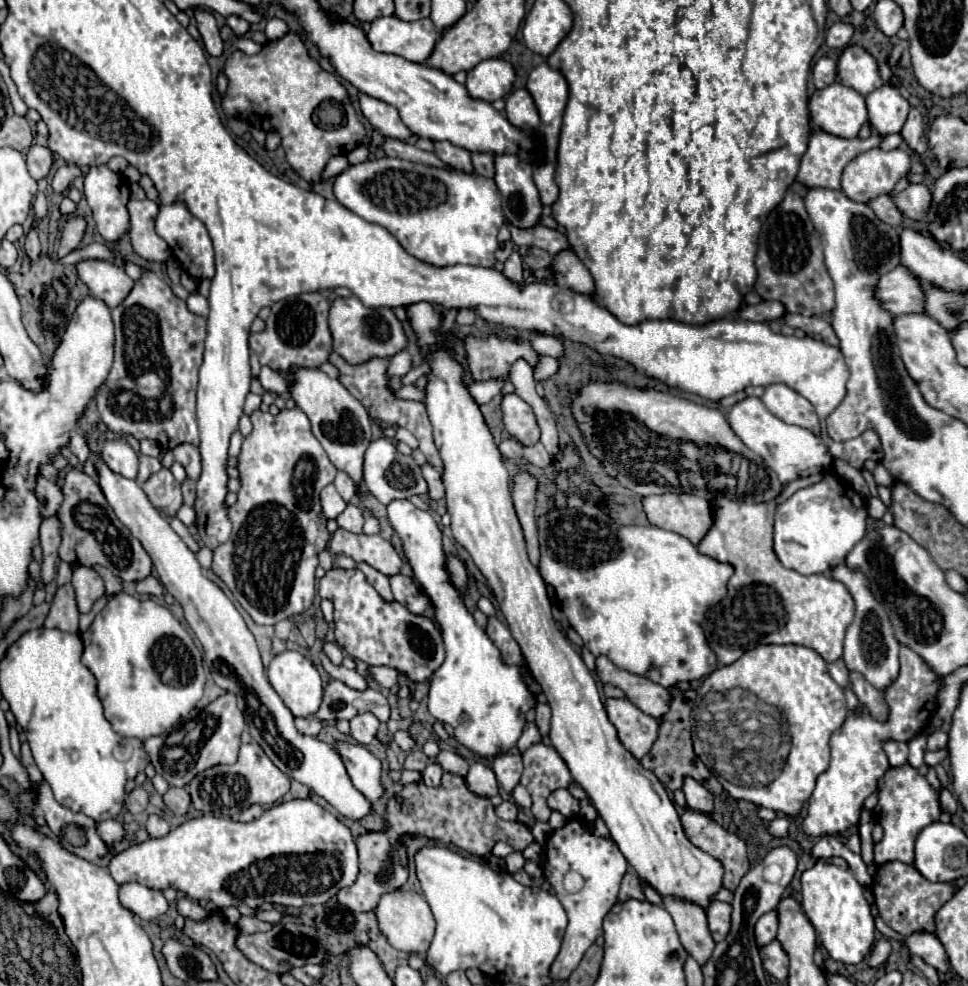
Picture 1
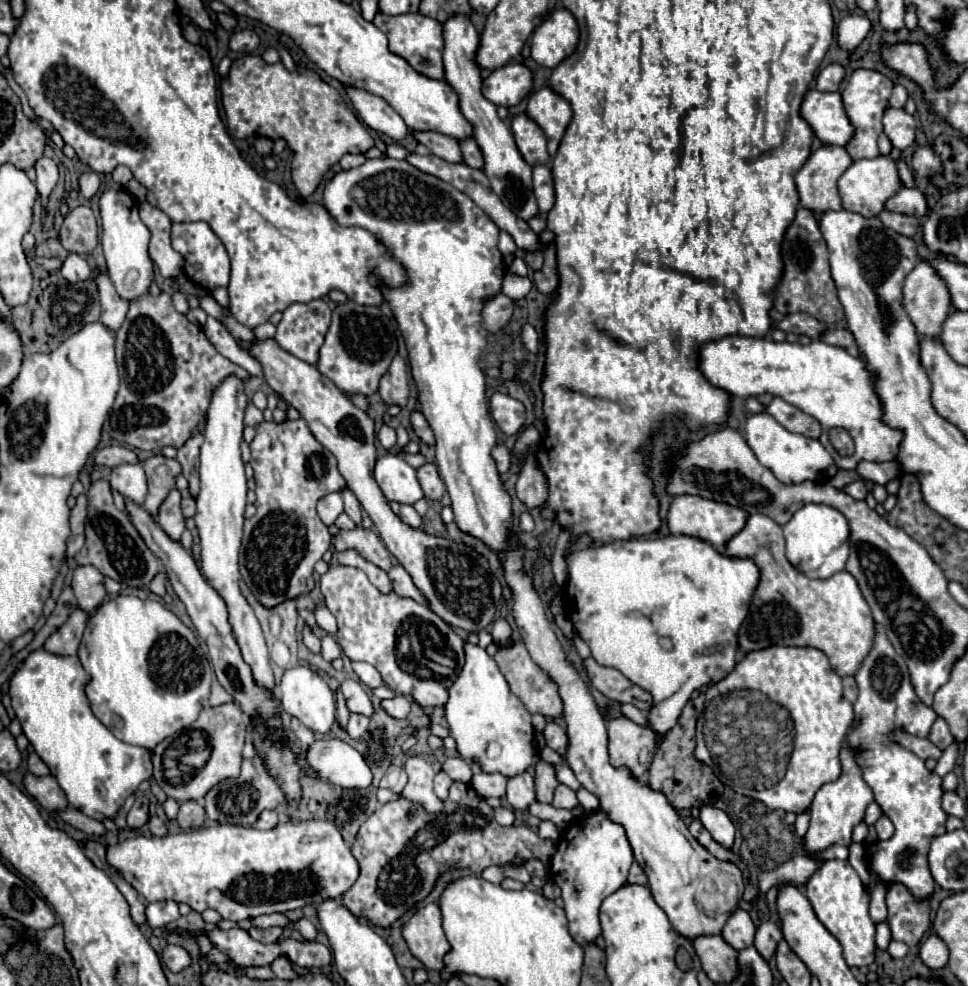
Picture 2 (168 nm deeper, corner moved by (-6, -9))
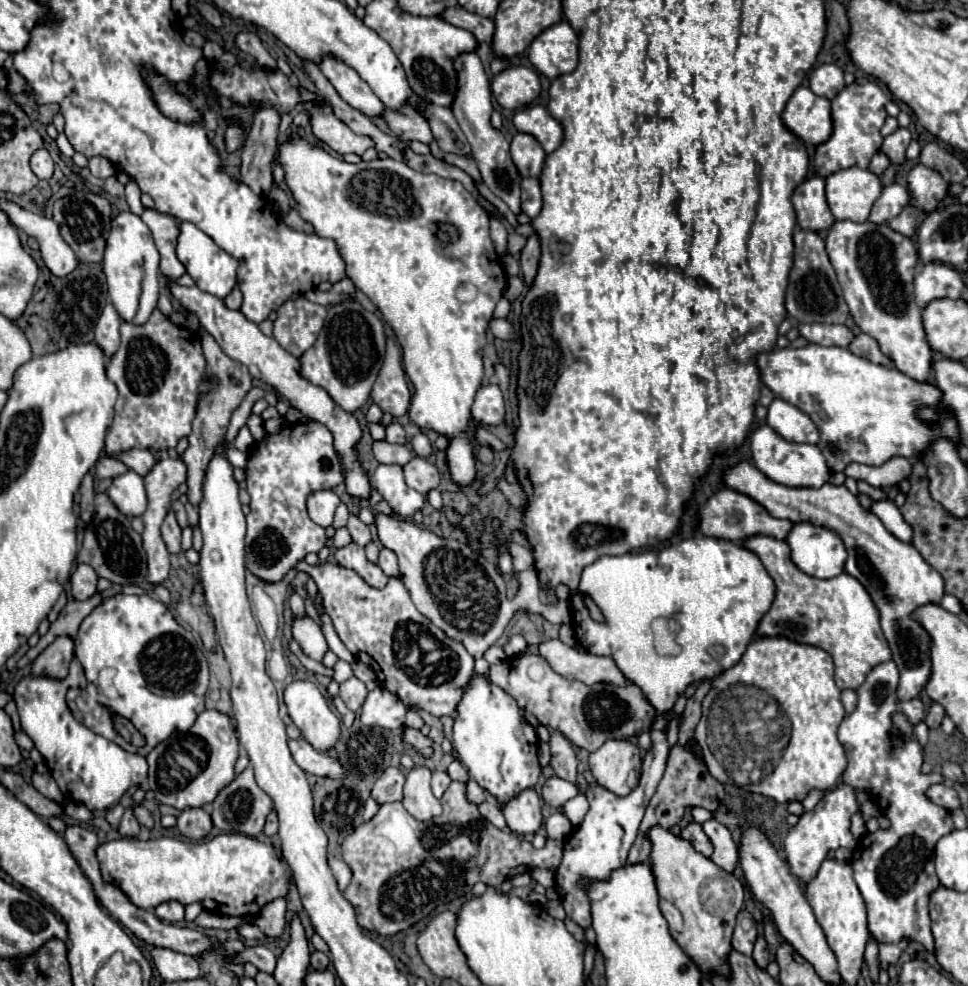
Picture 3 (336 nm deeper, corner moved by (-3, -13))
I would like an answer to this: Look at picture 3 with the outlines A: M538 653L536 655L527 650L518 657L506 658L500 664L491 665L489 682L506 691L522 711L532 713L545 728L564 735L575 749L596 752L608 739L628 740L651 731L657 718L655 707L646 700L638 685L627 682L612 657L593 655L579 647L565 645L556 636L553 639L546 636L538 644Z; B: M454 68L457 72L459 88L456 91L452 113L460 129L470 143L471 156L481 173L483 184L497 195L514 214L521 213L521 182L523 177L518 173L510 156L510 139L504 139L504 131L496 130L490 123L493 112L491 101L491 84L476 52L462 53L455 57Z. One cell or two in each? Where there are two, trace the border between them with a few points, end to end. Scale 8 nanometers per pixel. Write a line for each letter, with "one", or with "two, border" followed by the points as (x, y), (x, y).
A: two, border (539, 653), (555, 672), (566, 678), (587, 684), (605, 681), (622, 685), (626, 681)
B: one

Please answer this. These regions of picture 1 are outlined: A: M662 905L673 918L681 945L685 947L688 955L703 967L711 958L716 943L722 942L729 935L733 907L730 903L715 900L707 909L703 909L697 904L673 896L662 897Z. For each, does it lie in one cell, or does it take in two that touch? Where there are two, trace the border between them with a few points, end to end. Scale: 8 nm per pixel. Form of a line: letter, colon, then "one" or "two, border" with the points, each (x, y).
A: two, border (705, 909), (708, 929), (716, 942)

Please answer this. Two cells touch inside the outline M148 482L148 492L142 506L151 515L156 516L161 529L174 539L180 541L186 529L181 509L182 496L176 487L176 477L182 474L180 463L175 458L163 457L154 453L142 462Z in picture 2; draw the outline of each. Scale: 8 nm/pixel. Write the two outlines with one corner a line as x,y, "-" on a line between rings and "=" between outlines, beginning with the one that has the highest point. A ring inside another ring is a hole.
154,453
152,457
145,459
142,468
148,482
148,492
142,506
156,516
169,491
176,487
176,477
182,474
182,468
175,458
168,459
160,453
=
173,488
172,491
169,491
156,513
158,525
174,541
180,541
183,531
186,529
186,517
183,516
181,501
181,493

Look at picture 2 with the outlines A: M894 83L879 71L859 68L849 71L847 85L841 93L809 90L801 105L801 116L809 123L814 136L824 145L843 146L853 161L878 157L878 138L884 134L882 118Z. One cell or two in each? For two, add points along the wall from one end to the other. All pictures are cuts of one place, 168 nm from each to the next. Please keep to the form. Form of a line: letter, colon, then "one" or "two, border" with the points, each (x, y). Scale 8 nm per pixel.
A: two, border (840, 93), (842, 105), (854, 128), (854, 135), (846, 143), (845, 147)

